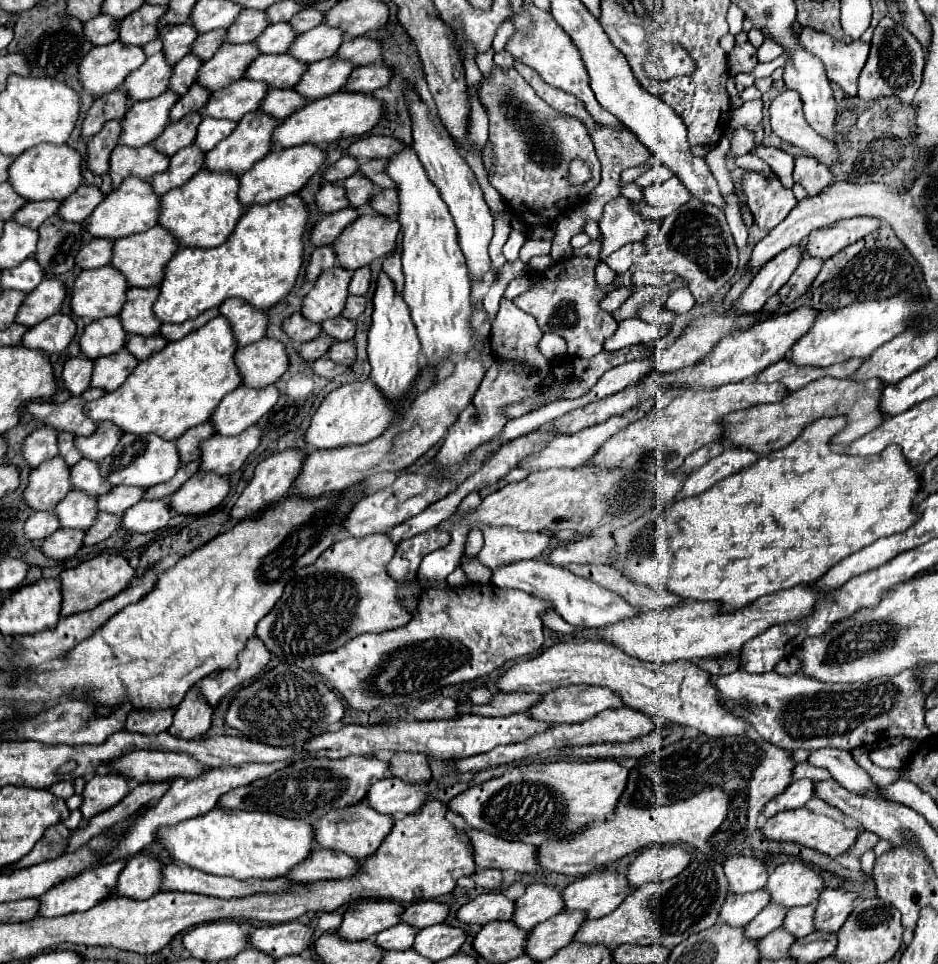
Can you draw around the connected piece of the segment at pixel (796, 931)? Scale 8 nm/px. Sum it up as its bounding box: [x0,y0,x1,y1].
[783,905,815,937]

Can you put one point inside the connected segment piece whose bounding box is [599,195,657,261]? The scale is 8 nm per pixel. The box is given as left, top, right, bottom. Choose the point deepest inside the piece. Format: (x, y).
(621, 224)

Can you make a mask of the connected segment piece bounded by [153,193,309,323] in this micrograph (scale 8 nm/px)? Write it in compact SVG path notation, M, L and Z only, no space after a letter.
M293 193L267 205L251 205L239 219L229 239L215 249L181 249L167 265L159 299L153 305L163 323L183 323L203 311L219 307L229 297L243 297L267 311L285 299L299 277L309 209Z

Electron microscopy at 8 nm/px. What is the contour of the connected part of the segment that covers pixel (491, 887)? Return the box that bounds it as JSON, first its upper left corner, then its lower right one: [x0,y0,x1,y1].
[471,869,501,891]

